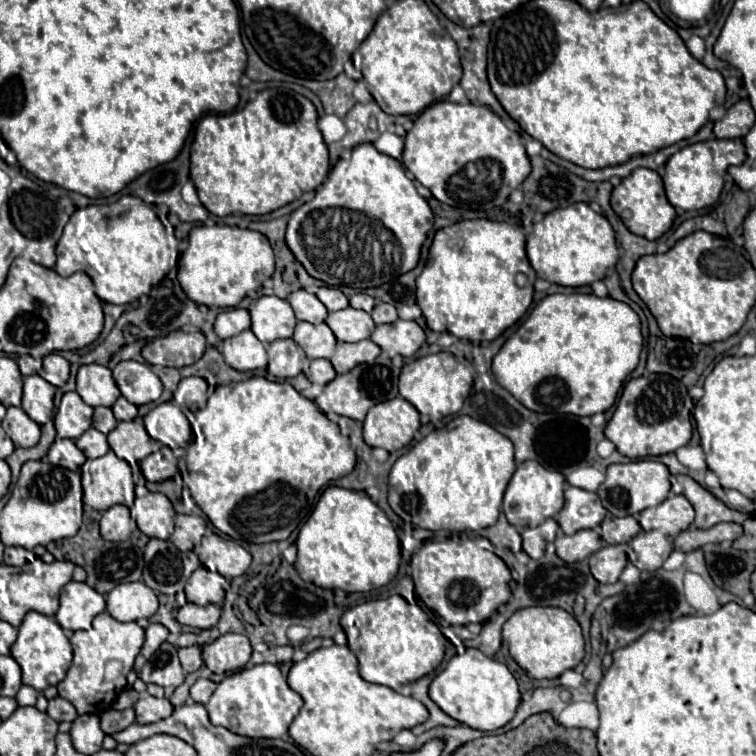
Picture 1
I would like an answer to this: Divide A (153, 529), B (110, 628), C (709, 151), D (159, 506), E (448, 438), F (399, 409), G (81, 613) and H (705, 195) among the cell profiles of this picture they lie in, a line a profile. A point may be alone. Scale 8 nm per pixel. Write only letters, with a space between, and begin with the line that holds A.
A D
B
C H
E
F
G

